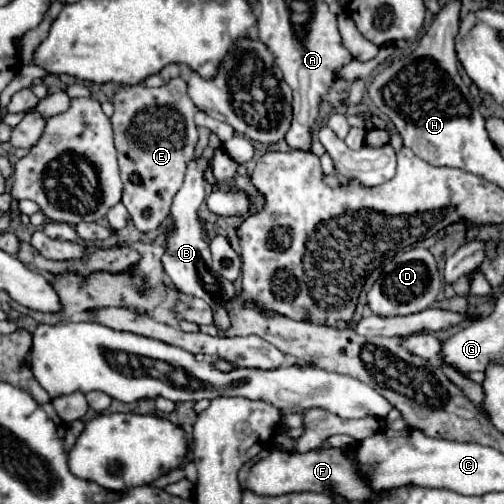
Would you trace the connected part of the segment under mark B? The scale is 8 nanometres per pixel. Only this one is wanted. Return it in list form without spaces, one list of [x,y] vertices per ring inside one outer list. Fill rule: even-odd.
[[[204,159],[190,161],[184,185],[180,187],[180,191],[172,199],[172,207],[170,207],[170,219],[172,219],[172,223],[170,223],[170,229],[164,233],[166,253],[162,255],[162,267],[164,267],[170,283],[180,293],[190,295],[190,297],[200,297],[200,299],[204,299],[212,307],[214,325],[218,329],[218,335],[224,335],[224,331],[230,327],[230,319],[228,319],[228,315],[224,315],[224,311],[226,311],[224,305],[226,305],[226,299],[234,297],[234,285],[228,283],[228,281],[224,281],[222,277],[214,275],[212,261],[210,261],[212,255],[210,255],[210,249],[208,249],[206,231],[204,231],[204,227],[200,223],[200,217],[198,217],[198,207],[206,199],[206,193],[204,193],[204,171],[206,169],[208,169],[208,161],[204,161]],[[206,277],[212,277],[216,283],[222,283],[222,301],[220,303],[214,303],[214,299],[210,297],[210,293],[206,293],[206,289],[204,289]]]

